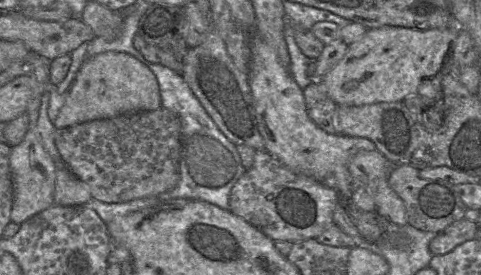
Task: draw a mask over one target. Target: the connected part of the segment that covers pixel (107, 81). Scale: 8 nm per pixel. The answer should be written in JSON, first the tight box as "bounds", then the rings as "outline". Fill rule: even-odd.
{"bounds":[53,51,161,129],"outline":[[[109,51],[83,61],[53,124],[56,129],[161,107],[156,76],[147,65],[125,52]]]}

